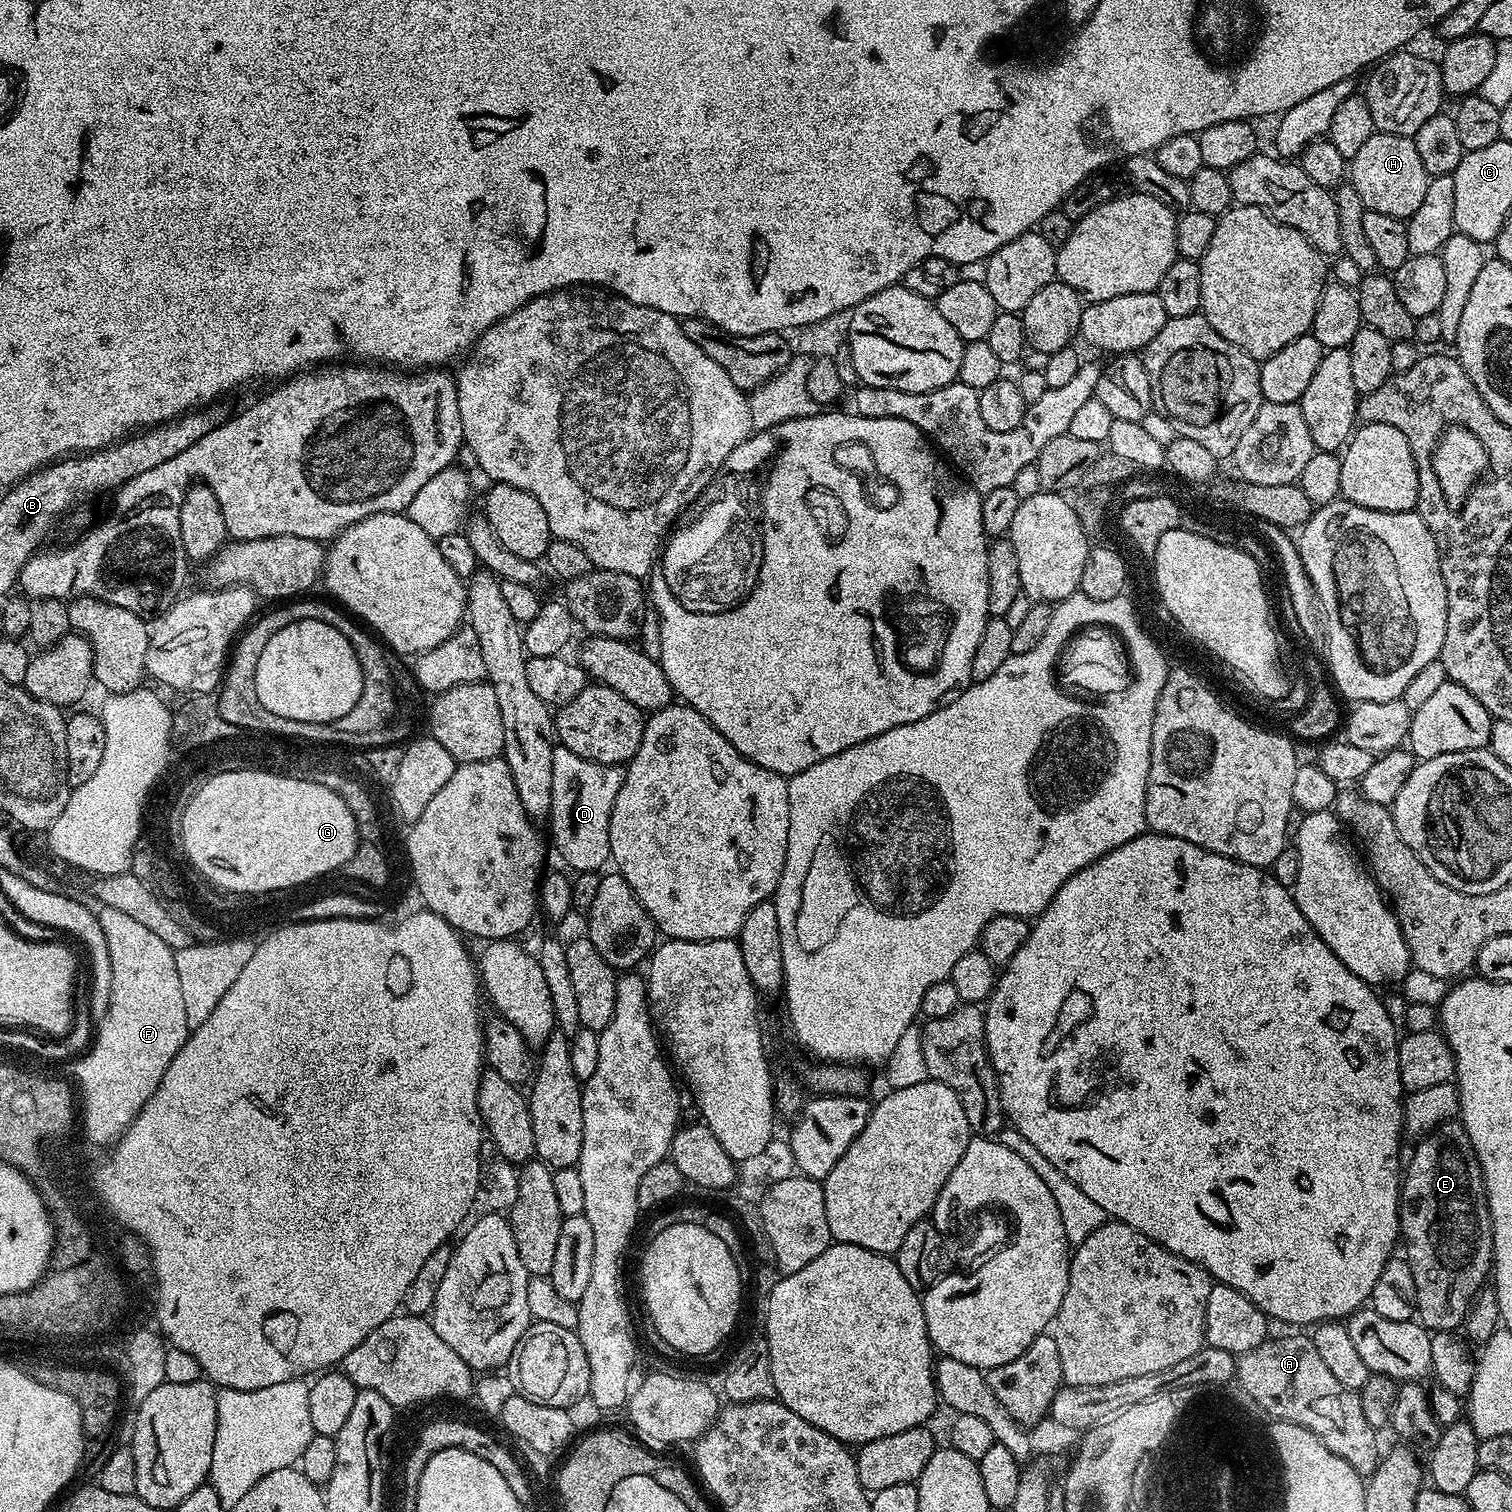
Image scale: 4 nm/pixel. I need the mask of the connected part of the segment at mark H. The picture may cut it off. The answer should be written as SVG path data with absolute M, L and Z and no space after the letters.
M1376 131L1362 145L1362 150L1350 158L1350 182L1354 190L1358 190L1358 198L1362 198L1365 209L1378 214L1390 214L1390 218L1407 221L1414 210L1418 210L1426 195L1429 179L1411 136Z

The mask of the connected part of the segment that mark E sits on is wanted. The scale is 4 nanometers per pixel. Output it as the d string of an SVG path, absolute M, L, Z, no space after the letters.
M1459 1122L1439 1124L1417 1144L1420 1145L1413 1150L1412 1157L1409 1160L1407 1157L1400 1185L1402 1252L1404 1248L1403 1255L1410 1266L1410 1274L1414 1274L1416 1316L1419 1323L1429 1329L1440 1330L1445 1326L1465 1323L1476 1297L1485 1287L1484 1279L1487 1276L1489 1279L1493 1271L1492 1223L1480 1163L1464 1125Z

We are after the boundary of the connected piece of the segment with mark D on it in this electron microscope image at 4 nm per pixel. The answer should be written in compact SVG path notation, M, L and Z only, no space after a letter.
M559 744L551 754L552 788L548 824L554 846L565 864L577 872L597 872L611 859L609 842L610 814L614 799L624 781L619 765L594 763L584 760Z

